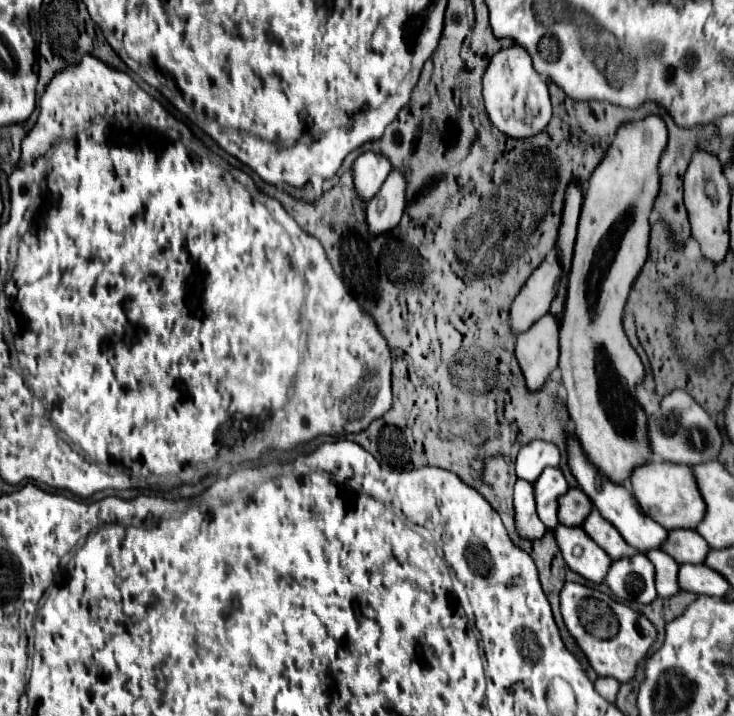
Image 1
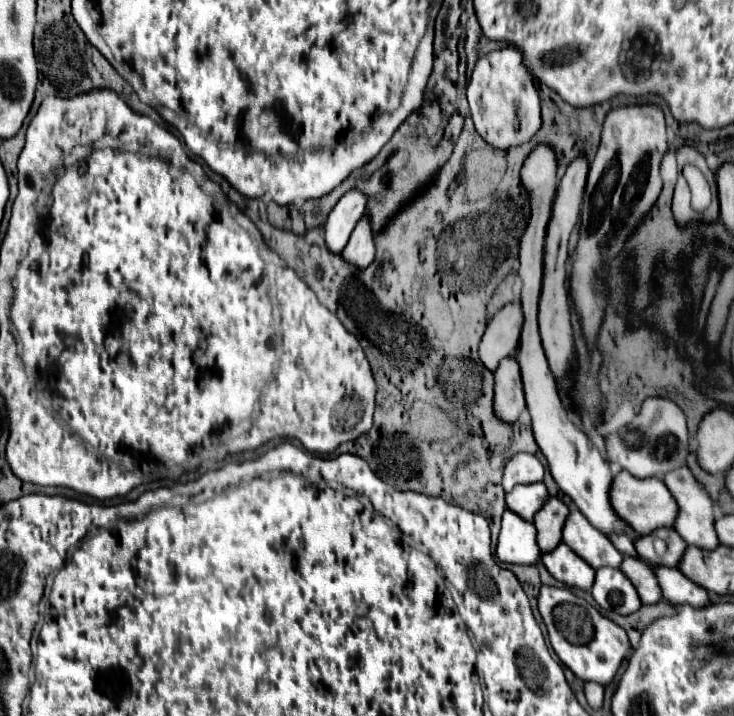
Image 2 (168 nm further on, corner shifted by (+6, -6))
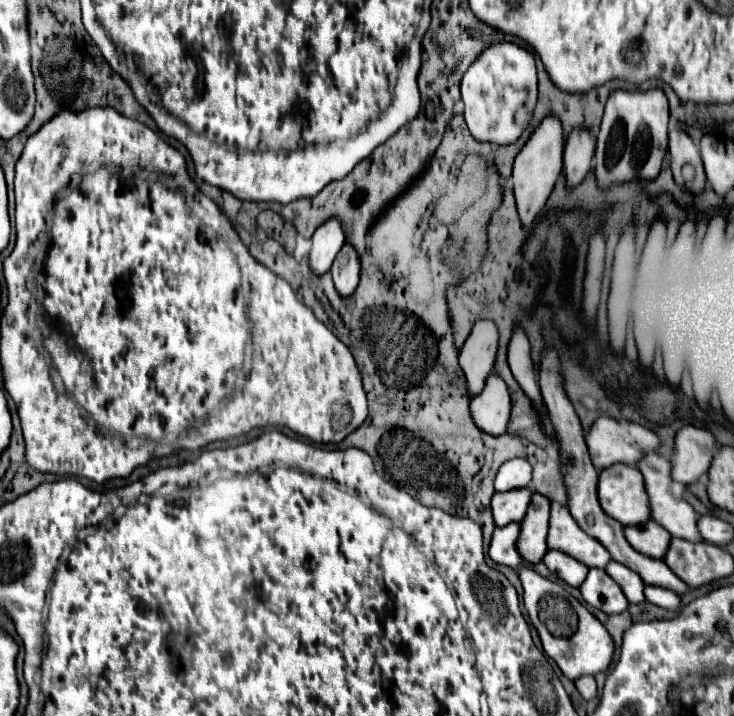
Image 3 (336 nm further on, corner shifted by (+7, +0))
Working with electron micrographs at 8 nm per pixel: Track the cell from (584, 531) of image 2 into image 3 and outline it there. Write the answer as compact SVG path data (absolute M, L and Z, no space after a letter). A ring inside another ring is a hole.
M558 502L550 504L550 530L548 530L548 550L560 550L588 568L604 568L610 562L608 550L592 536L584 534L576 520L570 516L566 506Z

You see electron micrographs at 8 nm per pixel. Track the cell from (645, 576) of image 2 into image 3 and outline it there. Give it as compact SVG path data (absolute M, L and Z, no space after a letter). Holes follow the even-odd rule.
M614 560L608 562L608 566L604 570L608 572L610 578L614 578L618 582L618 586L622 588L628 602L632 602L632 604L644 602L644 582L636 572L628 570L624 564L618 564Z

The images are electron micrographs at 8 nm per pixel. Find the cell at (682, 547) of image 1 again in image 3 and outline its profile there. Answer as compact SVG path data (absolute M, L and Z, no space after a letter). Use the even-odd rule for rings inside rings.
M646 522L642 526L626 526L624 536L628 538L630 546L650 558L662 558L668 550L670 534L656 522Z

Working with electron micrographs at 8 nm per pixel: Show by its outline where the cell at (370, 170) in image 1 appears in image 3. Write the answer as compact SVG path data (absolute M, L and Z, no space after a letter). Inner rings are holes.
M336 220L324 222L312 234L312 250L310 250L310 256L308 256L310 272L314 276L326 274L342 246L344 246L344 234L342 234L340 222L336 222Z

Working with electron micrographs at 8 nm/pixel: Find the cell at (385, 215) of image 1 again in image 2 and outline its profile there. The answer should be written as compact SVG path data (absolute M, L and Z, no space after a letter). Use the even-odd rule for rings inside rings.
M363 214L363 218L357 222L349 244L341 252L349 264L357 264L359 268L365 268L373 262L375 258L375 238L373 238L373 226L371 226L371 216Z

